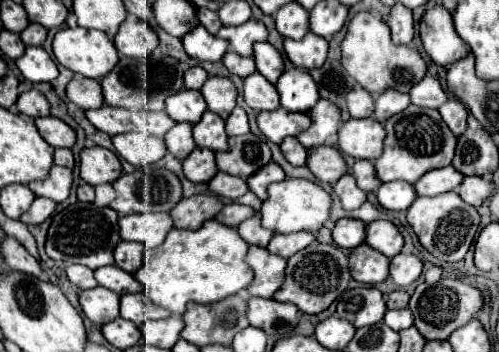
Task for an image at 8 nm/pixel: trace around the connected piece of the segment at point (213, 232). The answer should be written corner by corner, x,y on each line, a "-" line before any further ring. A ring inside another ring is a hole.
217,220
205,222
199,230
169,230
165,244
153,250
151,262
143,264
135,278
145,286
147,296
153,304
183,314
187,302
213,304
239,290
247,288
253,280
253,270
245,264
249,244
239,236
237,230
219,224

